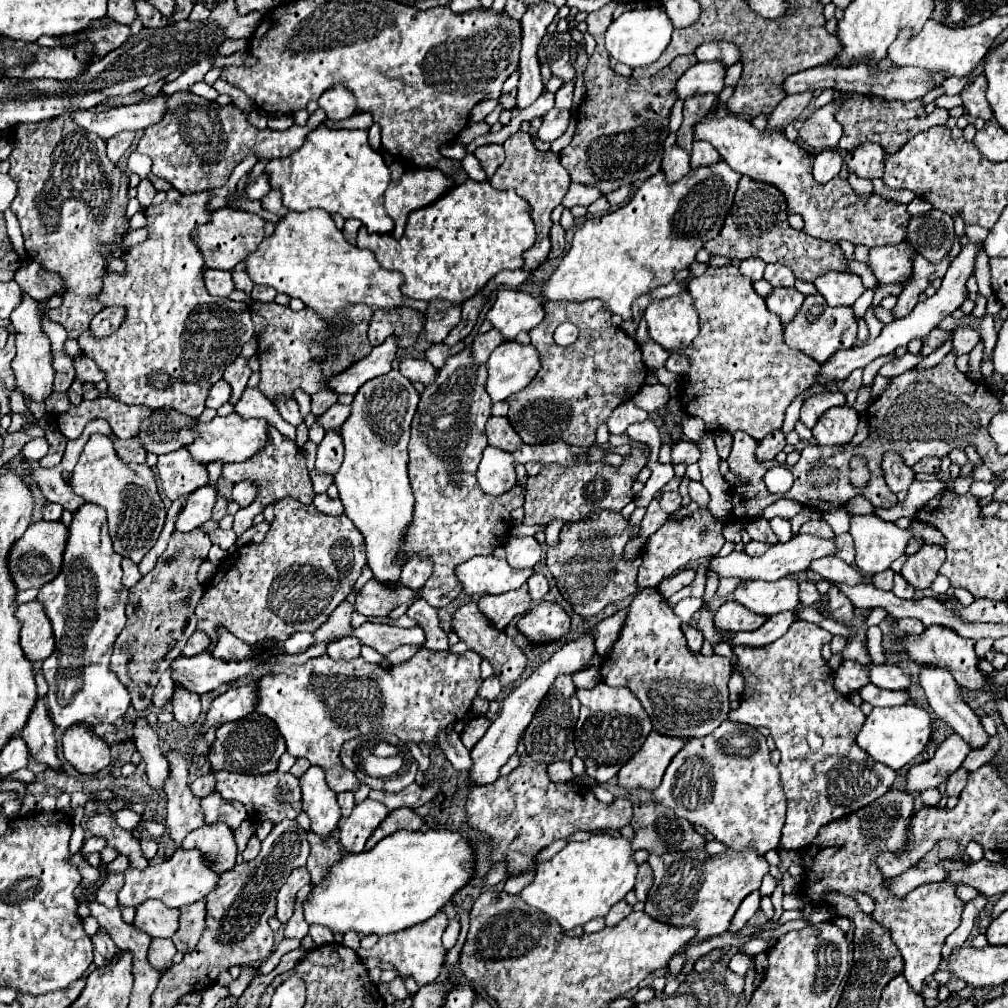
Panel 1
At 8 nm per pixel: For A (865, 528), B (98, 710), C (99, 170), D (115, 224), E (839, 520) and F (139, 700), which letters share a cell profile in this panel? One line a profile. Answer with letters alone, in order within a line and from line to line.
A
B
C D
E
F

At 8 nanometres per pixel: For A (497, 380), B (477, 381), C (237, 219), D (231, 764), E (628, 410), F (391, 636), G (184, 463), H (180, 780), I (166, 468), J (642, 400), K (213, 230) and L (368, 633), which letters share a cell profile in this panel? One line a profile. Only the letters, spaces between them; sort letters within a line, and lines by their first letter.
A
B
C K
D
E
F L
G I
H
J

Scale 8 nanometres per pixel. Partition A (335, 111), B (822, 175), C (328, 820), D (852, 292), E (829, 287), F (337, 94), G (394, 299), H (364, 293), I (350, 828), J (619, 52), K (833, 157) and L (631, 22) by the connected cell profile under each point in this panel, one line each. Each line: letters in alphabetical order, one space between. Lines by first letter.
A F
B K
C
D E
G H
I
J L

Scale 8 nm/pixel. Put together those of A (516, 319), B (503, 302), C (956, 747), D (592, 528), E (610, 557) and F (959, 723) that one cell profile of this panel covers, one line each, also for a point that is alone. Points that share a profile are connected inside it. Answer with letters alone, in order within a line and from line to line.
A B
C
D E
F

